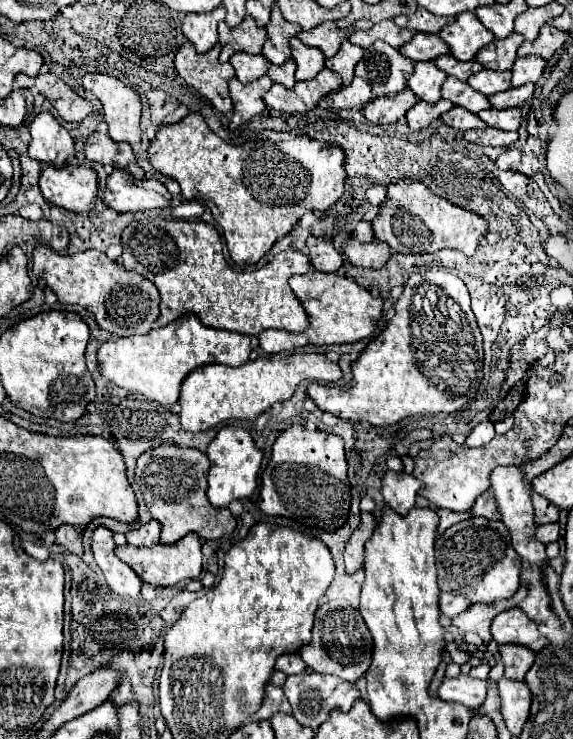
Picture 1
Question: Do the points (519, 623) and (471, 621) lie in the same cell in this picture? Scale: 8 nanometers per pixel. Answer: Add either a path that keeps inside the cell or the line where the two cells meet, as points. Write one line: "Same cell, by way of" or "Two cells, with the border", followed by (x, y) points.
Two cells, with the border (493, 639), (491, 633), (491, 625), (494, 621), (494, 618), (496, 618), (498, 614), (501, 614), (506, 610), (511, 610), (512, 608), (519, 607)

